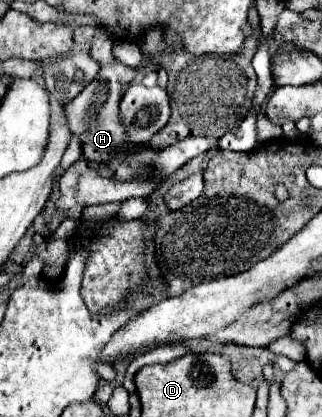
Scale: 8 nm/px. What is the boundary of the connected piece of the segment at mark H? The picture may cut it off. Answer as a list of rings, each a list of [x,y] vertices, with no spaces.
[[[150,29],[146,33],[142,51],[144,51],[144,61],[138,69],[126,67],[122,63],[114,63],[114,65],[104,65],[96,79],[84,87],[84,91],[74,97],[70,103],[64,105],[64,117],[68,121],[68,127],[72,131],[72,135],[80,137],[82,143],[82,157],[88,163],[98,163],[104,165],[112,171],[110,179],[116,181],[128,181],[128,177],[140,177],[140,173],[152,173],[152,161],[156,159],[154,155],[158,153],[158,149],[152,149],[150,145],[136,145],[132,141],[128,141],[128,137],[124,135],[124,125],[120,125],[120,97],[122,91],[126,89],[126,85],[130,85],[130,81],[140,73],[140,69],[146,69],[150,63],[150,55],[152,53],[164,53],[166,51],[166,43],[160,41],[162,35],[158,35],[160,29]]]

